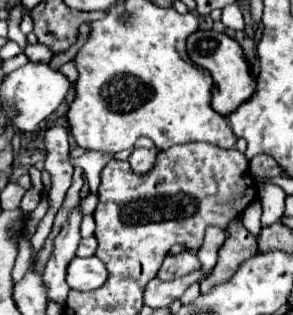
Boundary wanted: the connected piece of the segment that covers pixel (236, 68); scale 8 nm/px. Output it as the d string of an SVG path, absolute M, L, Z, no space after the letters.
M194 31L188 39L186 39L186 51L188 57L202 69L206 69L212 79L214 79L214 87L212 87L212 109L216 109L220 115L230 115L240 103L244 103L256 87L256 79L252 77L248 63L244 59L244 53L240 49L240 45L228 37L226 33L218 33L218 31Z

